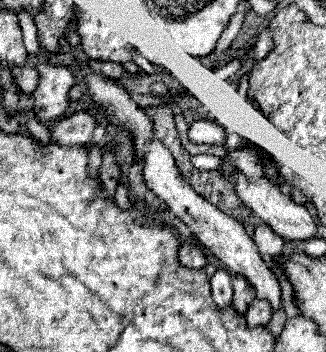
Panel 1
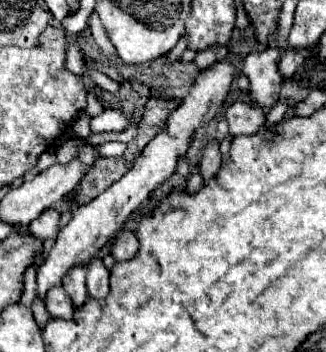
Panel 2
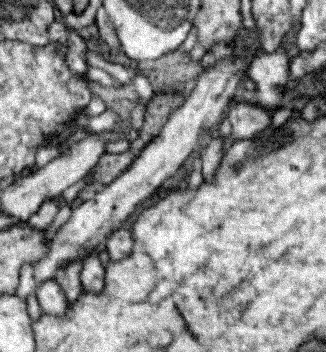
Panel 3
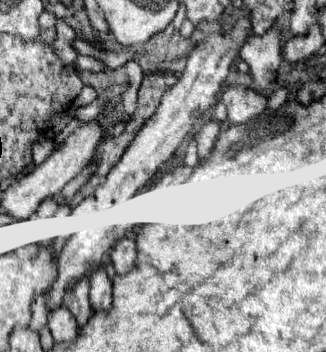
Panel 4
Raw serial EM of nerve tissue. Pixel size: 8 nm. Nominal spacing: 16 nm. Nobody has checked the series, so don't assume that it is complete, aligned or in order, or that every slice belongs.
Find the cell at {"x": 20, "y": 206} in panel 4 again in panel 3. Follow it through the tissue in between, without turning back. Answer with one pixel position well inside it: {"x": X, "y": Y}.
{"x": 27, "y": 194}

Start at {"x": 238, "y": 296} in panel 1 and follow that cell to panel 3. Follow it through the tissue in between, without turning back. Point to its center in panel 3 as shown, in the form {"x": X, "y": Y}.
{"x": 69, "y": 277}

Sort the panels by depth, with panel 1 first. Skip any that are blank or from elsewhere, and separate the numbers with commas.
1, 2, 3, 4

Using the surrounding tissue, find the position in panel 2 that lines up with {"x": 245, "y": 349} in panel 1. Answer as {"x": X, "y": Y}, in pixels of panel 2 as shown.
{"x": 75, "y": 342}

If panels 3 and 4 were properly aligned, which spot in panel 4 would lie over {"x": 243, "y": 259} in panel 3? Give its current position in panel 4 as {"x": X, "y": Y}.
{"x": 251, "y": 270}

